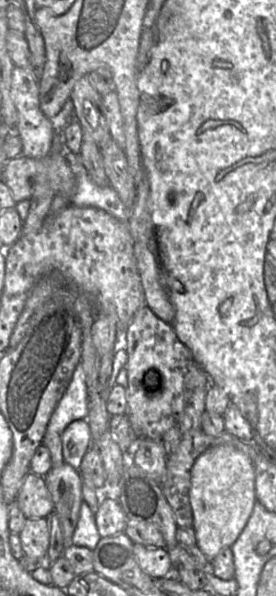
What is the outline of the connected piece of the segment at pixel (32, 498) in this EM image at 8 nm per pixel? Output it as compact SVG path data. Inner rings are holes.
M30 471L17 494L16 502L28 518L47 518L54 511L52 496L43 476Z

